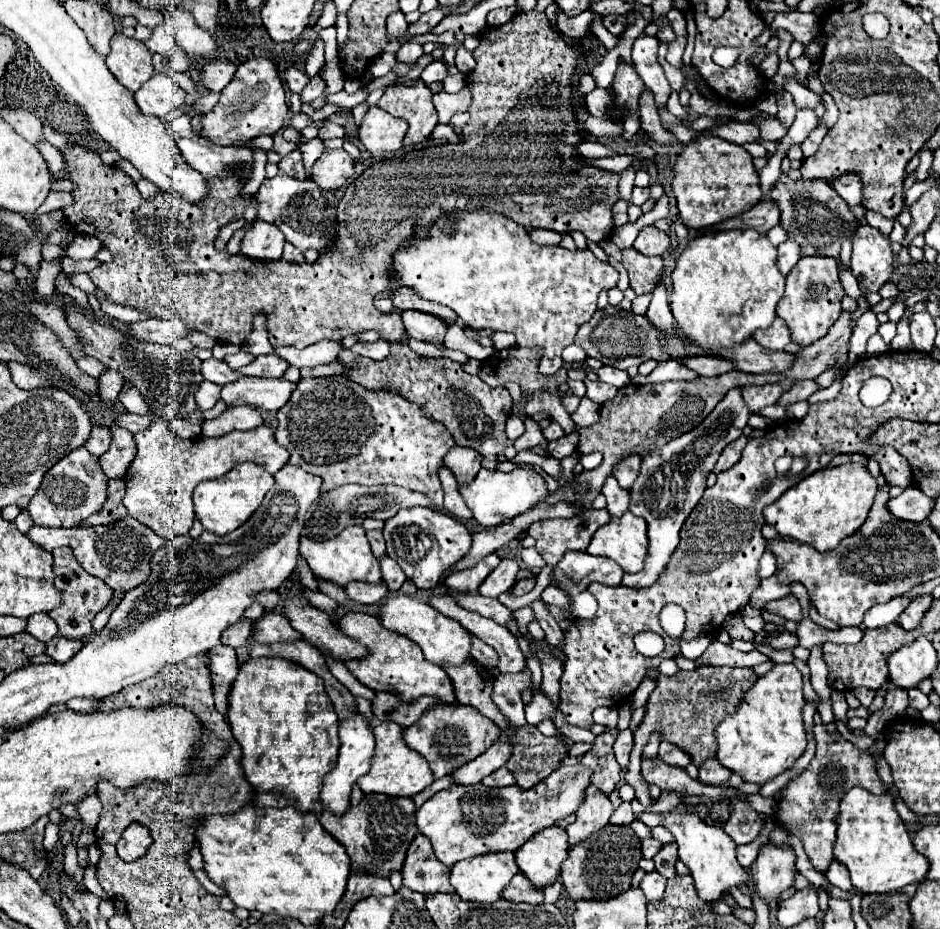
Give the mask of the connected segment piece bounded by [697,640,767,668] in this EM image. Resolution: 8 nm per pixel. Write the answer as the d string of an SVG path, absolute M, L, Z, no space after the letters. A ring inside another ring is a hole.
M713 640L703 656L697 660L697 666L755 666L765 662L767 656L761 652L739 652L719 640Z

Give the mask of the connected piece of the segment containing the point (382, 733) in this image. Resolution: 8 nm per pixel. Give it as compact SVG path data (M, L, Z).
M381 722L375 726L377 746L375 746L375 756L371 760L371 770L357 780L357 786L365 794L377 792L377 794L387 794L387 796L409 796L411 798L435 780L427 760L405 744L401 732L403 732L403 728L395 722Z

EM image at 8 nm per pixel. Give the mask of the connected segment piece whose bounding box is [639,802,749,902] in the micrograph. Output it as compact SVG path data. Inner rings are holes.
M679 802L669 812L644 812L639 820L648 827L663 826L673 834L679 846L679 860L691 870L697 894L703 902L715 902L721 898L721 894L729 892L729 888L745 884L749 880L745 868L735 858L733 838L719 826L707 826L707 822L699 818L695 806L687 806L685 802Z

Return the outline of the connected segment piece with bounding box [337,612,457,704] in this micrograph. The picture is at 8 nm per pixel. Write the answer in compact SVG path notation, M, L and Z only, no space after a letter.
M347 612L345 616L341 616L337 620L337 628L345 636L363 644L369 650L359 660L345 660L347 670L367 688L371 688L375 692L395 690L397 694L401 694L403 700L411 700L411 698L419 698L421 694L429 694L429 696L437 696L441 702L447 702L447 704L457 702L455 694L453 694L453 684L451 684L449 676L445 674L445 670L425 662L421 648L413 640L409 640L407 636L403 636L395 630L387 630L377 616L371 616L365 612Z

